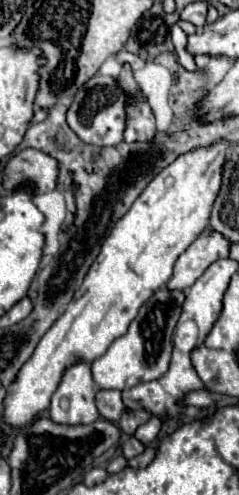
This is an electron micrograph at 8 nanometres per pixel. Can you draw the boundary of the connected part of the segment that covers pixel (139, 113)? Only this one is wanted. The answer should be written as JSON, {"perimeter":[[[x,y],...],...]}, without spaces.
{"perimeter":[[[128,64],[122,68],[122,74],[118,76],[118,86],[122,90],[126,90],[132,98],[128,102],[128,122],[126,122],[124,140],[126,142],[136,142],[136,140],[138,142],[152,142],[156,136],[154,114],[152,114],[140,86],[132,78],[132,70]]]}

